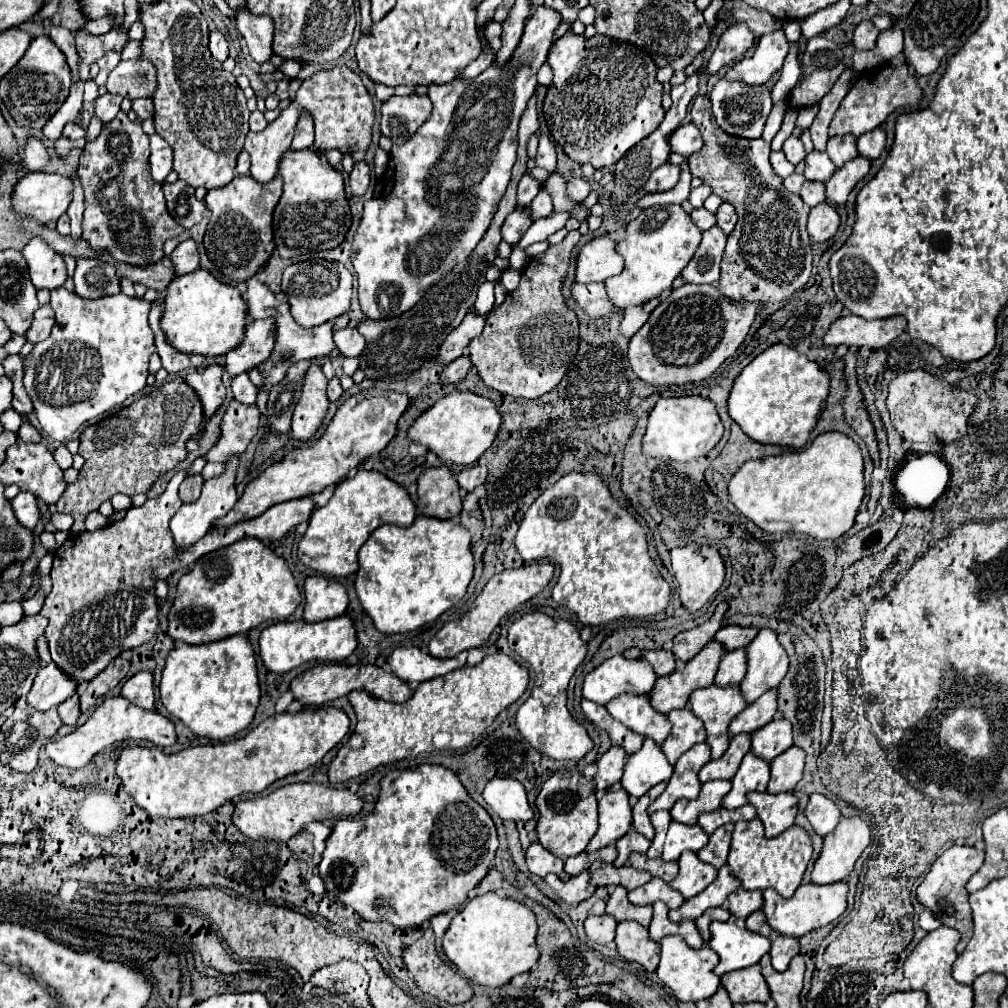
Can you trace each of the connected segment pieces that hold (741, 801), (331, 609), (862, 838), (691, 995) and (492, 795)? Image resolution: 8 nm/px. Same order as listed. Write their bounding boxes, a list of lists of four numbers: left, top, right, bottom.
[[722,753,770,809],[304,575,348,623],[812,819,870,883],[656,935,720,1001],[482,779,534,821]]

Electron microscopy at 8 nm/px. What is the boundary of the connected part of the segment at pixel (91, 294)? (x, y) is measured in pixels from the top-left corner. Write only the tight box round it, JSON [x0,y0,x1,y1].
[74,259,120,299]

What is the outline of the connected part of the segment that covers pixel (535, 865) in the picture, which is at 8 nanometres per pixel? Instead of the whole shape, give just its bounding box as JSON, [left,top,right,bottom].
[526,841,570,881]

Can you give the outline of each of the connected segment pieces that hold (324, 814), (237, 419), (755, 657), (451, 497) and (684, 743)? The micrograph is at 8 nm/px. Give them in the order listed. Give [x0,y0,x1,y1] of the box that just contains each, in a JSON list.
[[232,783,362,841],[206,401,260,461],[740,629,788,705],[416,467,462,519],[662,707,706,765]]

